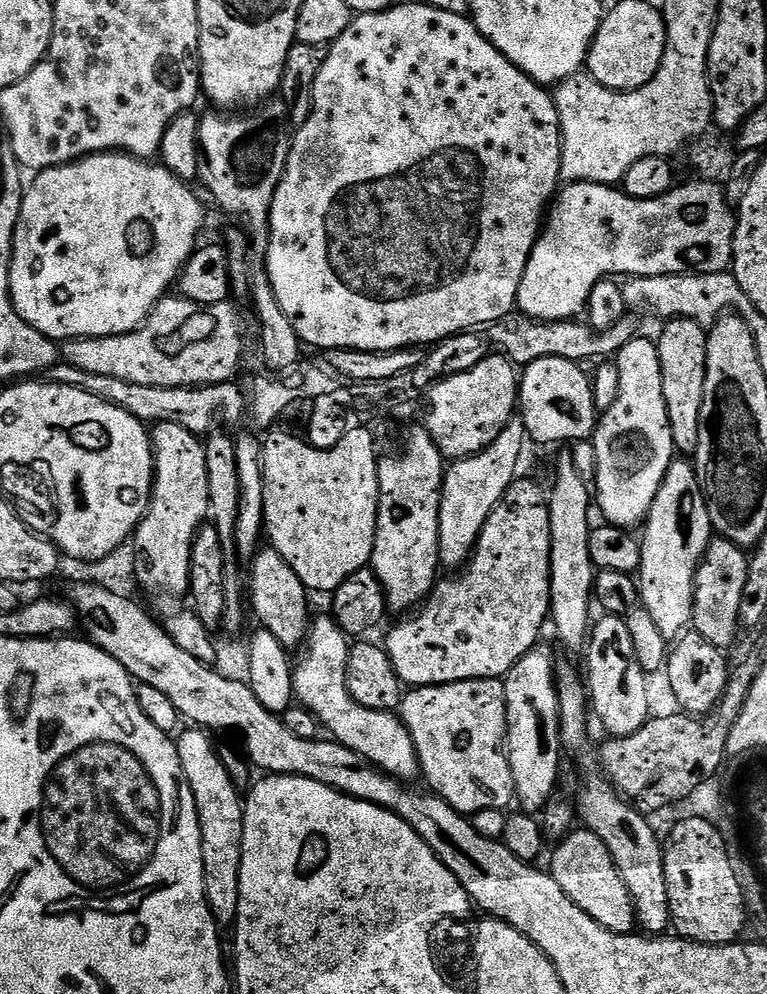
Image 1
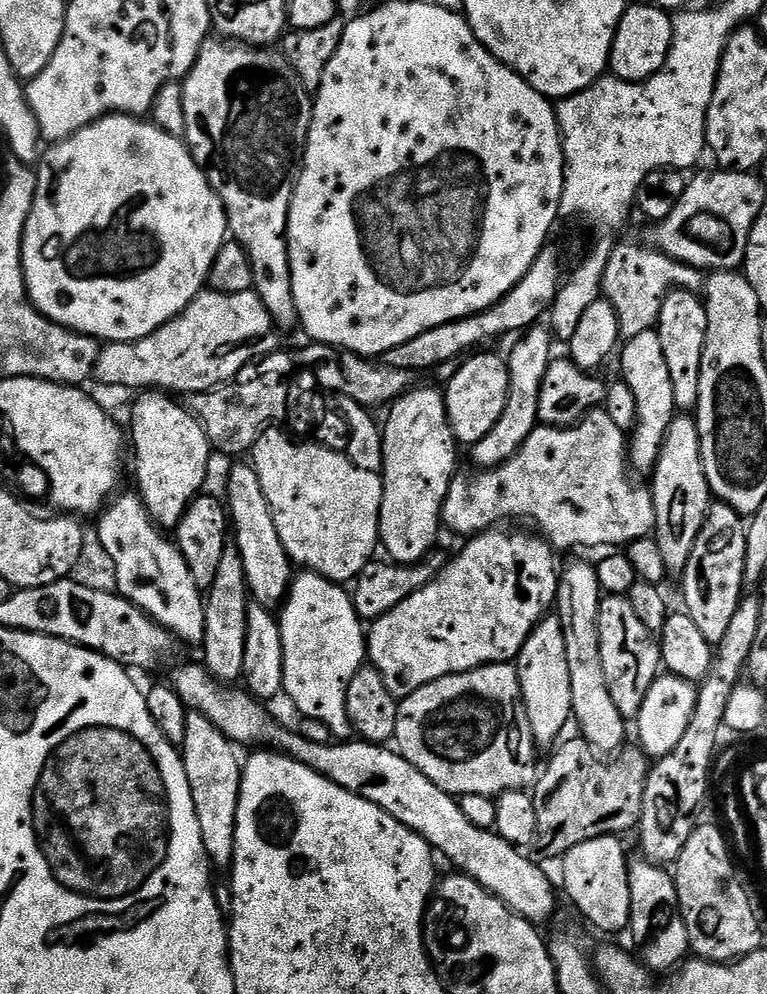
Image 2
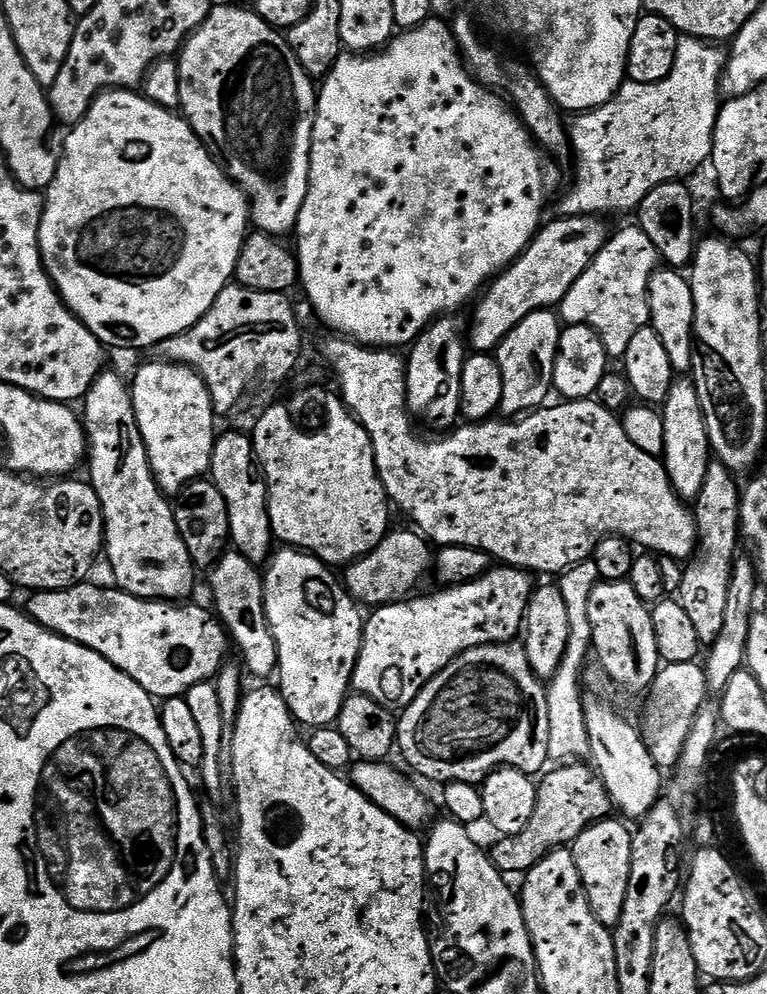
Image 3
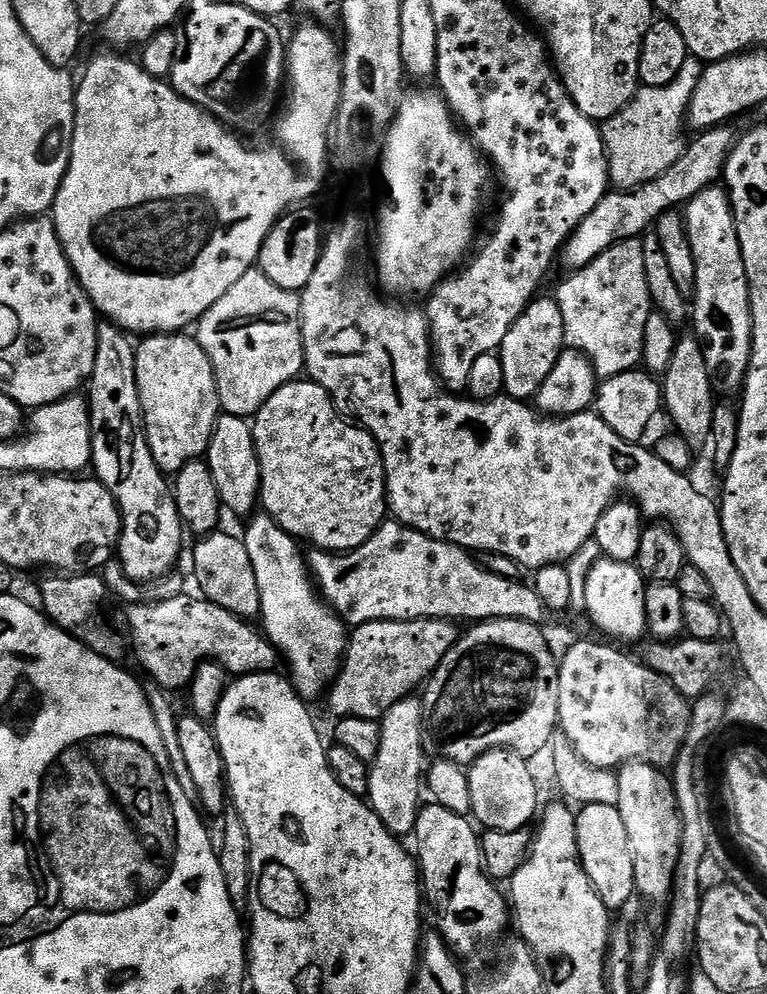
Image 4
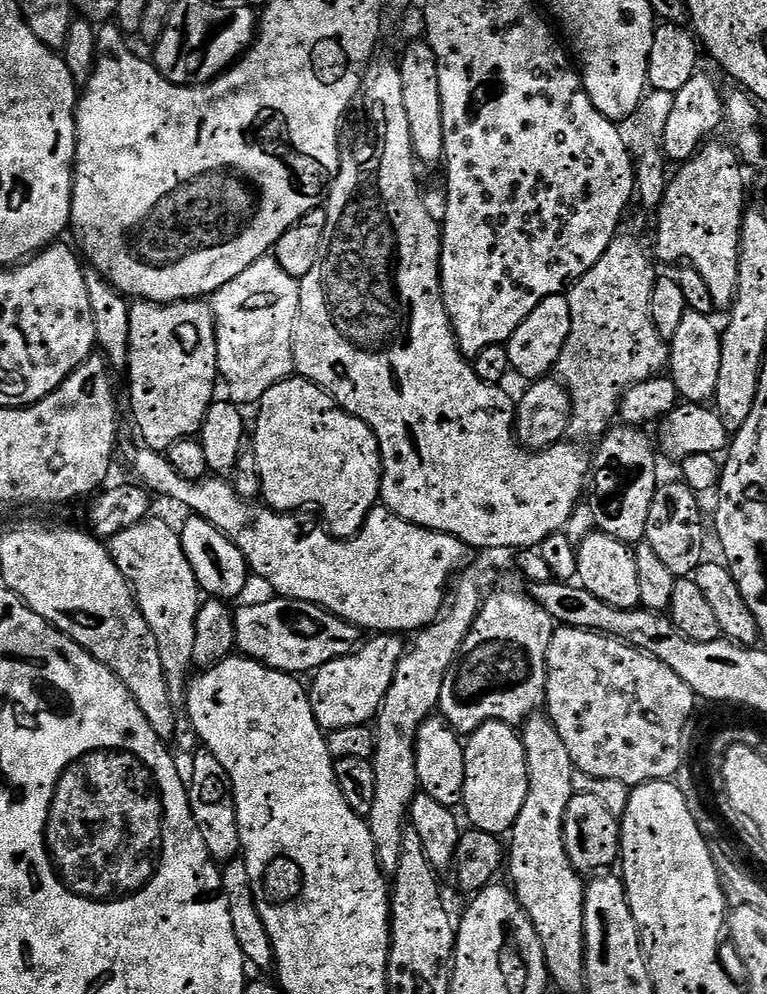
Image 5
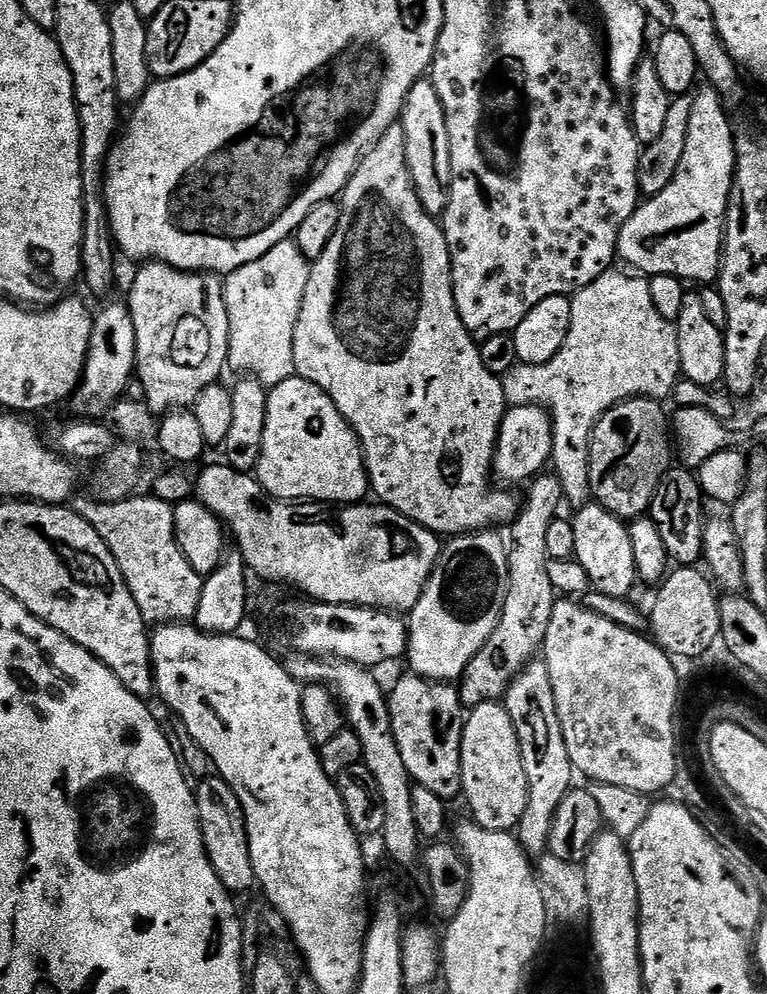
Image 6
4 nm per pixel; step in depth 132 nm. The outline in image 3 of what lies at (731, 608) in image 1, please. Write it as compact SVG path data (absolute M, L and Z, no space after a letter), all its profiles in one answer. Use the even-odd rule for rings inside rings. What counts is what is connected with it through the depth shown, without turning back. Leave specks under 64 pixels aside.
M713 459L706 470L706 482L694 501L696 534L698 537L698 558L693 559L684 569L682 586L678 599L682 610L694 625L701 645L710 646L718 638L726 615L726 594L730 594L732 562L738 555L736 543L741 543L740 535L740 493L741 485L736 485L737 477L722 461Z

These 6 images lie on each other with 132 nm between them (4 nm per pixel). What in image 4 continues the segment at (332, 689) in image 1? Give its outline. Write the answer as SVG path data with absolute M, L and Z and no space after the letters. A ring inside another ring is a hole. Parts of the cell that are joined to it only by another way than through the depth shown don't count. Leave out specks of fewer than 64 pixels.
M267 514L253 515L247 524L248 529L242 533L242 539L246 554L250 554L250 563L254 565L254 578L258 578L259 619L264 620L262 631L282 657L283 663L284 660L288 663L296 693L305 702L313 702L319 696L321 699L344 663L349 629L327 600L318 594L306 556L300 553L301 545L296 537L284 532L282 526L278 526L278 522Z

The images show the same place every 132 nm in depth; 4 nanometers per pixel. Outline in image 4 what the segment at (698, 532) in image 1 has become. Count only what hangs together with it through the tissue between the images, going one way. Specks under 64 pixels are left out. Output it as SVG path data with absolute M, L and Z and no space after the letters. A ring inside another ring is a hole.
M677 339L674 358L670 358L670 366L662 374L662 387L664 389L663 407L666 409L666 416L668 412L669 418L676 423L675 431L685 438L711 437L712 419L717 401L712 400L714 377L708 371L704 350L700 347L699 340Z

